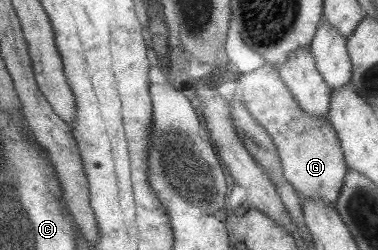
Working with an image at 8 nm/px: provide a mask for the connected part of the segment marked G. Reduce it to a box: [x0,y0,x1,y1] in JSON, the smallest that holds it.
[236,63,348,206]

